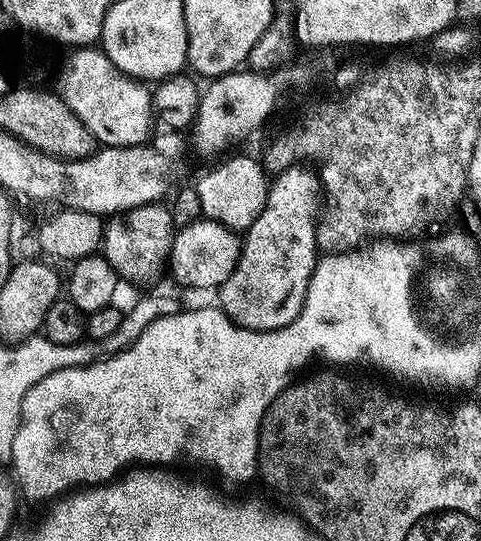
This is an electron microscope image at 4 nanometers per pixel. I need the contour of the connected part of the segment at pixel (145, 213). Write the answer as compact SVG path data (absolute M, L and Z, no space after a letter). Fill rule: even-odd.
M150 204L124 214L110 217L103 226L101 250L115 268L118 279L129 282L149 282L160 270L166 269L169 253L173 247L175 227L170 207L165 204Z

